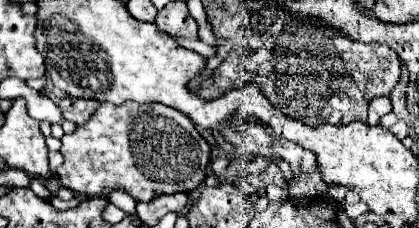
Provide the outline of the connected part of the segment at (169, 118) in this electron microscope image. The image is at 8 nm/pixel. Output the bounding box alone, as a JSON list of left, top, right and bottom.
[56,102,210,202]

